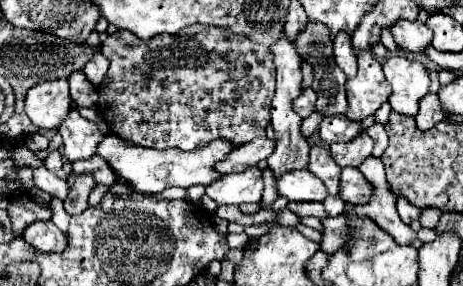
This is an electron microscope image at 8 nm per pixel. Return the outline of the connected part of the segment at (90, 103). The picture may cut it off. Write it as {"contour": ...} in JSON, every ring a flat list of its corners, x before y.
{"contour":[[82,71,72,73,68,83,70,83,70,97,78,107,96,107,98,105,98,91,94,89,94,85,88,85]]}

